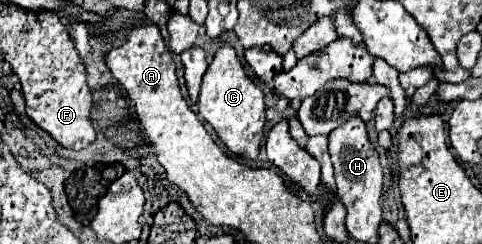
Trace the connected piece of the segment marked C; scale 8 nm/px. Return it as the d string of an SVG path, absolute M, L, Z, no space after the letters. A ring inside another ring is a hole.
M227 42L215 52L213 60L209 62L209 68L203 76L197 108L233 154L239 154L251 160L257 158L261 138L263 138L263 128L267 122L263 92L259 90L257 84L253 84L247 78L243 64L239 62L235 50Z

